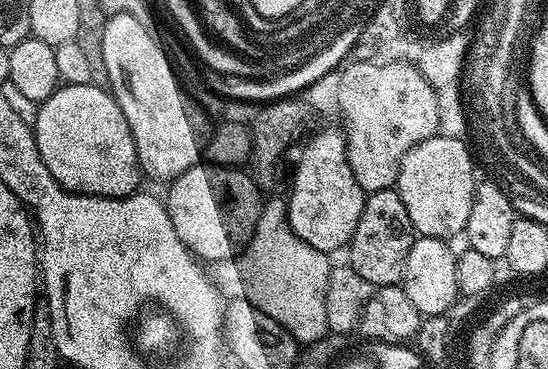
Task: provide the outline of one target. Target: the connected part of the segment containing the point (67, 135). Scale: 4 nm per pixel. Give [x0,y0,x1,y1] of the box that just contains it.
[34,83,142,199]

